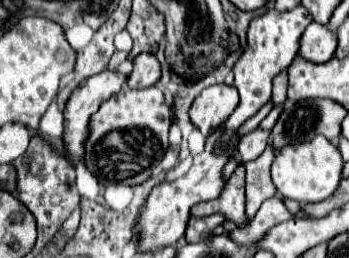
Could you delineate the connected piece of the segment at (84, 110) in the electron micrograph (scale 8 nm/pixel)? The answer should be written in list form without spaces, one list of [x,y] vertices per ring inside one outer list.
[[[102,71],[84,79],[70,95],[64,109],[64,145],[68,149],[70,161],[74,165],[82,163],[84,139],[88,137],[88,119],[98,111],[104,99],[110,99],[112,93],[118,93],[126,75],[116,71]]]

